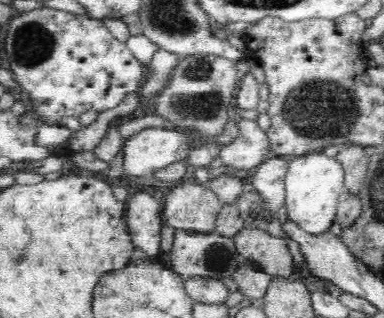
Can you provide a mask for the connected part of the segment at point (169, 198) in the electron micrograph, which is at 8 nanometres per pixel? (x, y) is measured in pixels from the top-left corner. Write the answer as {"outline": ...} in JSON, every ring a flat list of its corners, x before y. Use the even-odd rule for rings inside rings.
{"outline":[[186,182,165,192,161,216,164,224,172,228,194,230,198,233,212,232,214,220,223,204,220,196,210,187,205,189,200,184]]}

